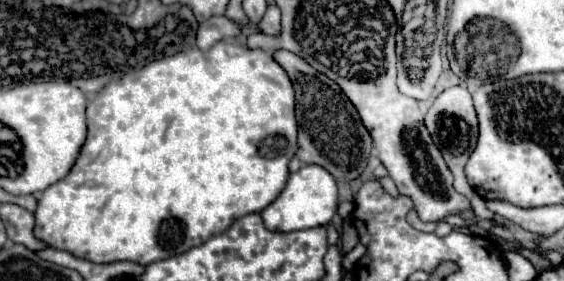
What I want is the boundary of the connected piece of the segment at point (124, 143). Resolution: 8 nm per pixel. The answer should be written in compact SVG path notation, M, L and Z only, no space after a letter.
M227 41L215 43L209 51L191 49L167 59L159 59L139 69L133 75L125 75L119 81L111 81L101 89L101 93L87 105L87 139L77 155L75 165L55 185L47 187L37 203L35 211L35 229L33 235L45 245L61 251L69 251L77 259L91 263L115 263L115 261L133 261L139 265L151 265L153 261L169 259L173 255L185 253L191 247L205 243L207 239L225 233L231 223L243 215L263 211L275 197L283 191L289 177L289 161L297 151L298 125L295 118L295 93L287 73L273 61L265 51L251 51L241 45Z

